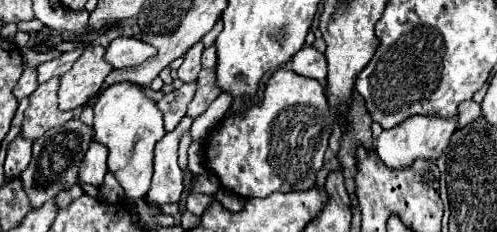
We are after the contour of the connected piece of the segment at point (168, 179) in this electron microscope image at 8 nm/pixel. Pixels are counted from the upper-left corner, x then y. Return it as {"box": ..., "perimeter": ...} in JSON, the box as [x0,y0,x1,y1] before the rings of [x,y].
{"box":[149,116,193,204],"perimeter":[[[185,116],[181,124],[163,136],[159,144],[155,146],[155,160],[153,160],[153,180],[149,198],[157,204],[165,202],[179,202],[183,192],[183,172],[177,164],[177,144],[185,130],[189,130],[193,124],[193,118]]]}

